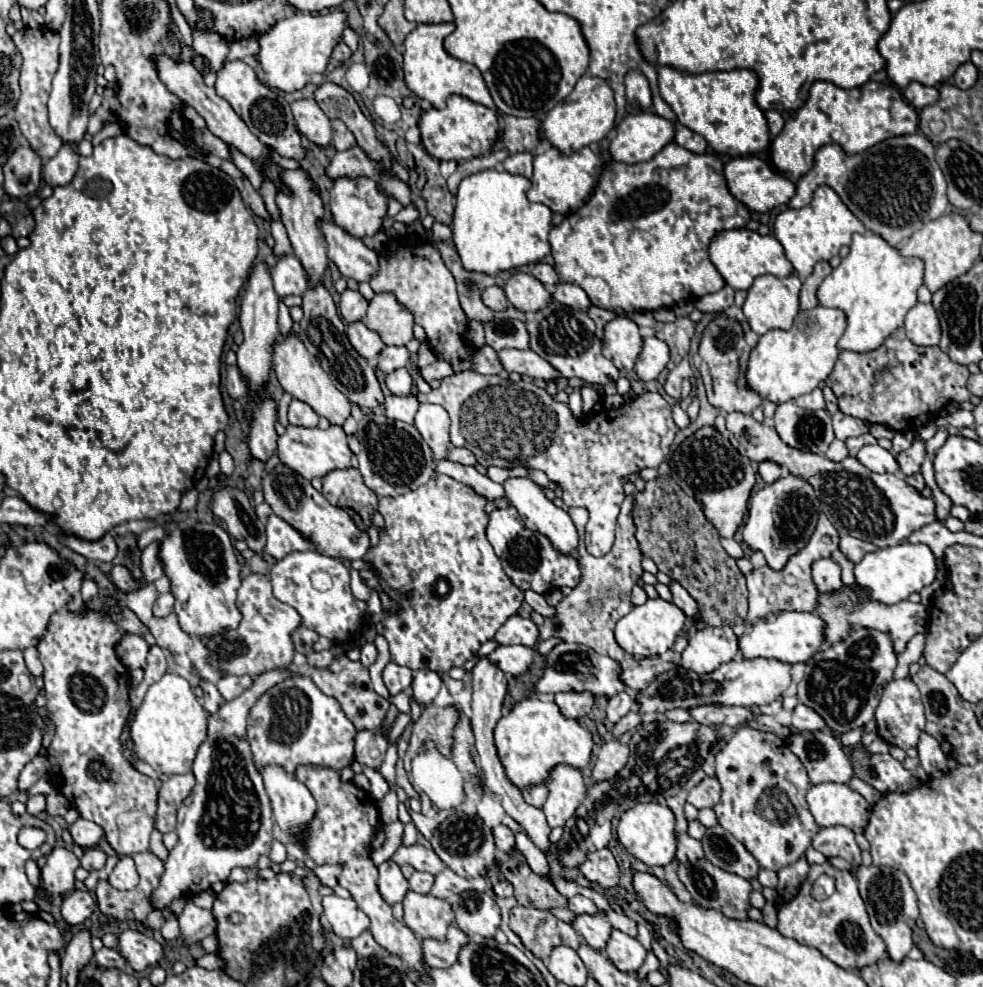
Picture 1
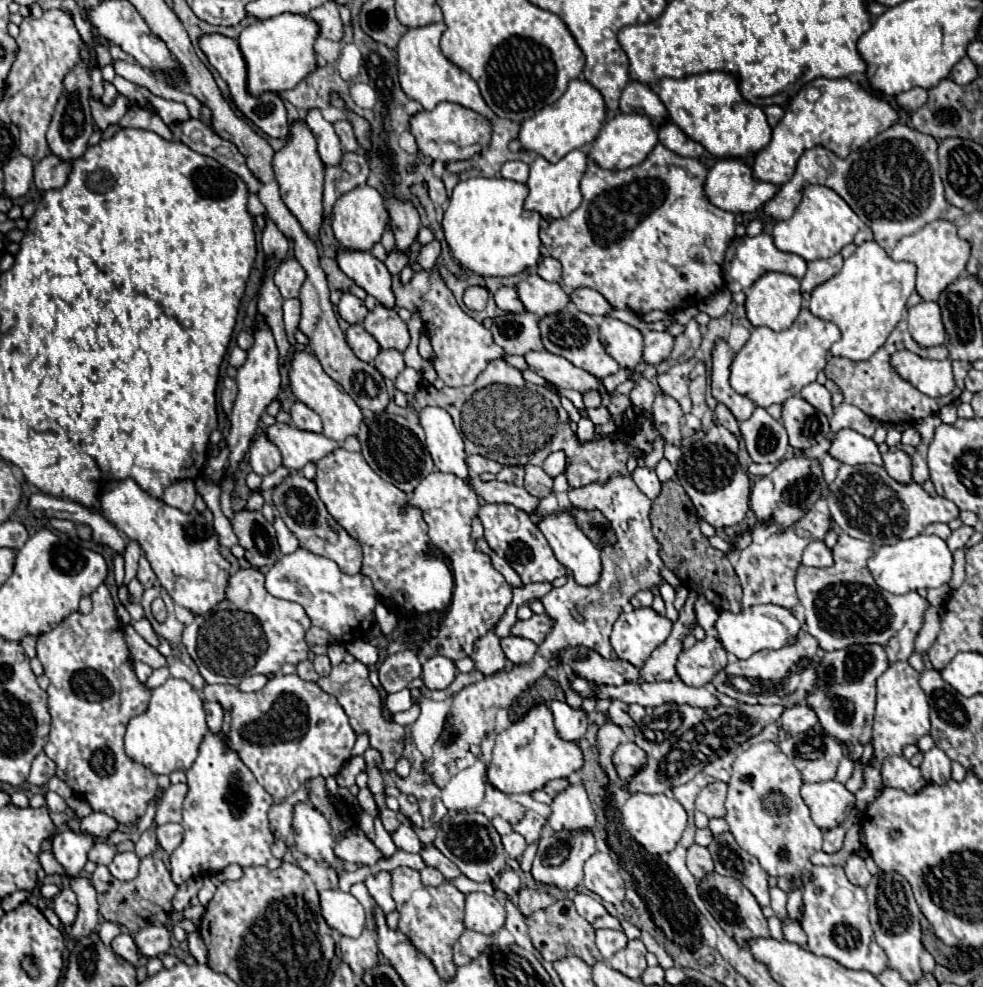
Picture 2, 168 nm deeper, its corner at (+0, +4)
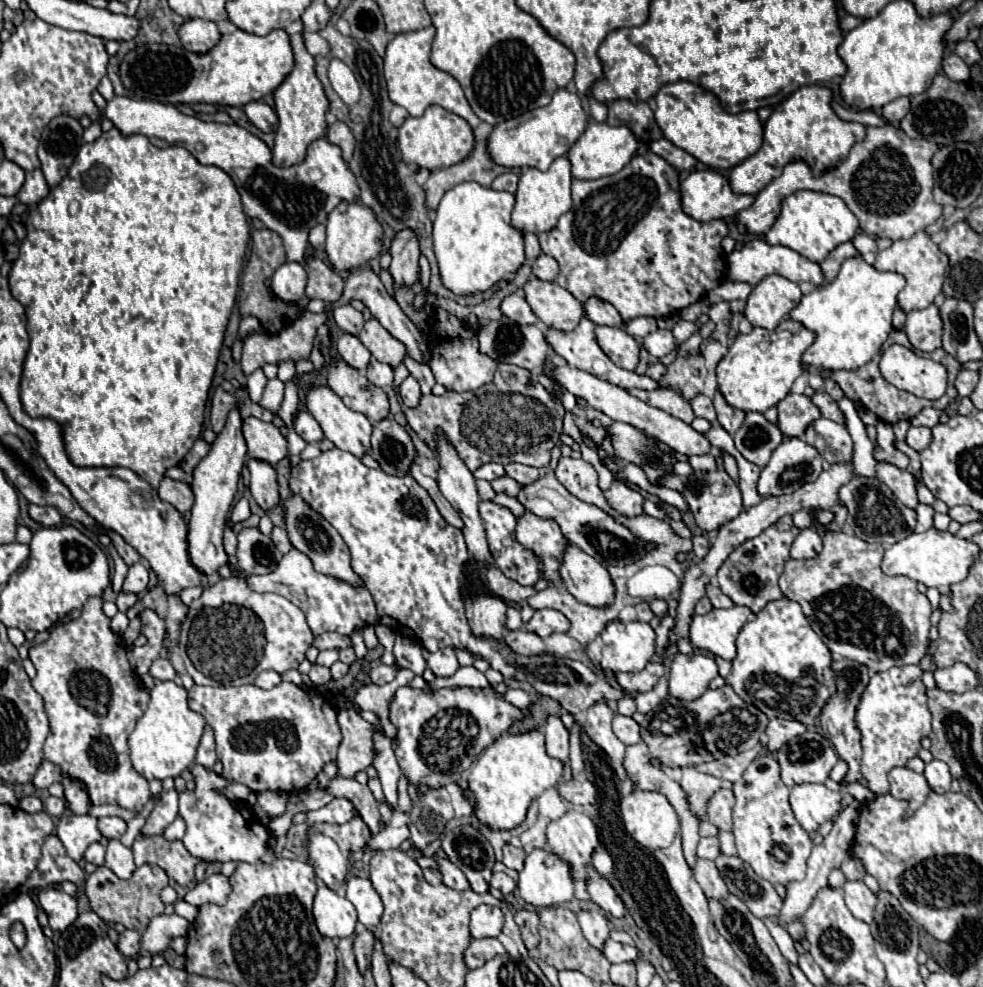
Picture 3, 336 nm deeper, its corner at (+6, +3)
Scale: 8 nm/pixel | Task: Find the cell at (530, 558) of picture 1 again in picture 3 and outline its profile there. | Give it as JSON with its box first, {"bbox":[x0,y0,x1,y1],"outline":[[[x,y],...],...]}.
{"bbox":[480,502,542,586],"outline":[[[480,502],[480,516],[484,520],[490,552],[494,556],[496,566],[502,570],[502,574],[506,574],[508,578],[520,582],[522,586],[534,586],[536,580],[542,578],[542,574],[540,574],[540,562],[538,562],[538,558],[534,558],[534,554],[530,554],[530,550],[526,550],[524,546],[518,546],[518,542],[514,538],[516,516],[508,508],[498,506],[494,502]]]}

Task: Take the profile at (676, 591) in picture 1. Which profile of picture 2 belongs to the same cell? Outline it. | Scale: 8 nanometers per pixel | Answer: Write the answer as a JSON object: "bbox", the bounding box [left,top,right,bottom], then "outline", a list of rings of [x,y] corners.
{"bbox":[694,597,718,633],"outline":[[[698,597],[694,601],[694,613],[696,613],[696,623],[706,633],[712,633],[714,631],[714,625],[716,625],[716,619],[718,619],[718,611],[704,597]]]}

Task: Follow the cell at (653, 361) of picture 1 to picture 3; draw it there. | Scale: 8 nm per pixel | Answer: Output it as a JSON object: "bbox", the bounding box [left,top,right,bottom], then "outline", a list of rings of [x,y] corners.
{"bbox":[644,330,676,358],"outline":[[[656,330],[644,338],[644,346],[652,356],[662,358],[674,350],[676,340],[674,340],[670,330]]]}

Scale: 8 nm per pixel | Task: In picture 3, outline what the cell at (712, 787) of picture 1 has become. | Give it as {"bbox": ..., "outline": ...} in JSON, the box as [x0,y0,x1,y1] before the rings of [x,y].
{"bbox":[706,790,734,832],"outline":[[[718,790],[712,800],[708,802],[706,818],[718,826],[720,830],[730,832],[732,830],[732,806],[734,806],[734,794],[732,790]]]}

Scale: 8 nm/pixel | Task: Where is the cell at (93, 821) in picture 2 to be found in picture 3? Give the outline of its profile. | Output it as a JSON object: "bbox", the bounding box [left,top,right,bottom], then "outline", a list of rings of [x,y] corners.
{"bbox":[98,818,126,838],"outline":[[[100,818],[98,820],[98,830],[102,832],[102,836],[110,838],[120,838],[126,832],[126,822],[122,818]]]}

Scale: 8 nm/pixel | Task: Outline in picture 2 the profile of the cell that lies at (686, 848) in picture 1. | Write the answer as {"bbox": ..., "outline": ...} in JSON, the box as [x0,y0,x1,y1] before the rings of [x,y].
{"bbox":[686,843,714,879],"outline":[[[694,843],[692,847],[688,847],[686,865],[688,865],[690,873],[692,873],[694,877],[698,877],[698,879],[704,877],[706,873],[712,873],[712,871],[714,871],[714,861],[712,861],[708,849],[702,847],[702,845],[696,845],[696,843]]]}

